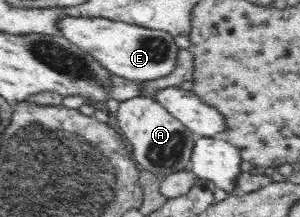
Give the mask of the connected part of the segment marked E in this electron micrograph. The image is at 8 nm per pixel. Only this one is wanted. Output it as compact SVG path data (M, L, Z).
M66 16L59 23L59 33L67 41L91 53L113 75L137 83L154 81L170 75L176 67L178 52L174 36L163 31L148 29L106 18L72 18Z

